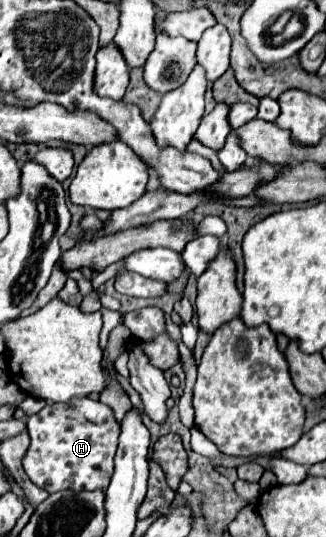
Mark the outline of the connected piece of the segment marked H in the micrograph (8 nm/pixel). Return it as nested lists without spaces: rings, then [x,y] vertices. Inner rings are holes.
[[[73,398],[65,404],[51,404],[27,418],[31,446],[23,456],[23,468],[33,484],[51,492],[59,490],[105,490],[113,476],[119,426],[103,402]]]

